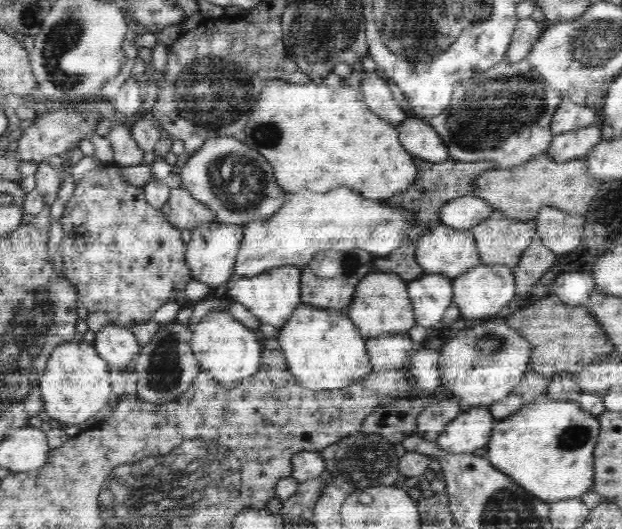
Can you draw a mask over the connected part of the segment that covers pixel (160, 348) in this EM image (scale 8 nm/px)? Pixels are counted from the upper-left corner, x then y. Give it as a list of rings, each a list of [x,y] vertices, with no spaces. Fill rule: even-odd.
[[[172,321],[165,325],[160,325],[159,331],[153,339],[140,347],[140,352],[133,363],[133,371],[139,375],[137,381],[136,394],[139,399],[149,403],[165,403],[177,399],[185,389],[187,389],[201,371],[199,360],[192,350],[193,326],[178,324]],[[175,387],[175,389],[169,389]]]

